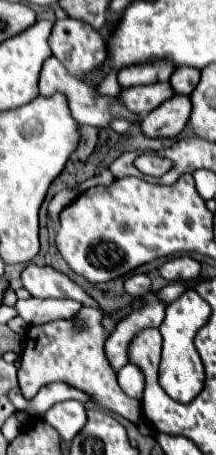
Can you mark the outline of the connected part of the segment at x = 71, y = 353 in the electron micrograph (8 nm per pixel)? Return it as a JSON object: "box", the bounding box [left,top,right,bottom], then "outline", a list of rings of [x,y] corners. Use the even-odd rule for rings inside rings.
{"box":[18,306,142,424],"outline":[[[82,306],[76,312],[76,316],[70,320],[54,320],[54,322],[46,322],[40,326],[28,326],[26,346],[22,352],[22,366],[18,368],[20,390],[26,398],[34,398],[36,392],[44,384],[64,382],[72,388],[86,392],[94,404],[100,404],[102,408],[106,408],[114,414],[120,414],[126,420],[138,424],[138,422],[142,422],[140,402],[126,396],[116,382],[116,374],[104,356],[106,336],[104,336],[100,320],[102,320],[100,310]],[[78,322],[82,324],[82,328],[74,328],[74,324],[78,324]]]}

